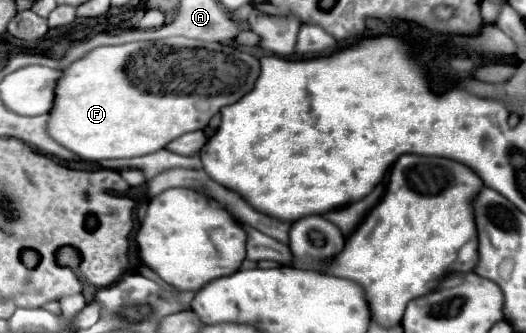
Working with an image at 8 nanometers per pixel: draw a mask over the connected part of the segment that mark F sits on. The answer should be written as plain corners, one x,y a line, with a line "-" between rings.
165,38
159,42
99,46
67,66
63,76
55,82
55,104
49,112
47,134
85,162
151,154
165,148
181,134
205,128
215,112
245,96
253,88
257,76
259,60
255,56
217,42

